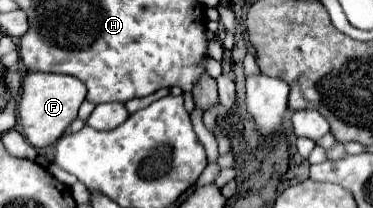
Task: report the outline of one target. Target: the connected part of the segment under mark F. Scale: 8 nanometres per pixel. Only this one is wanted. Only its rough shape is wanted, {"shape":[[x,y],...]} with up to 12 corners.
{"shape":[[27,73],[19,119],[33,147],[55,143],[87,89],[77,77]]}

